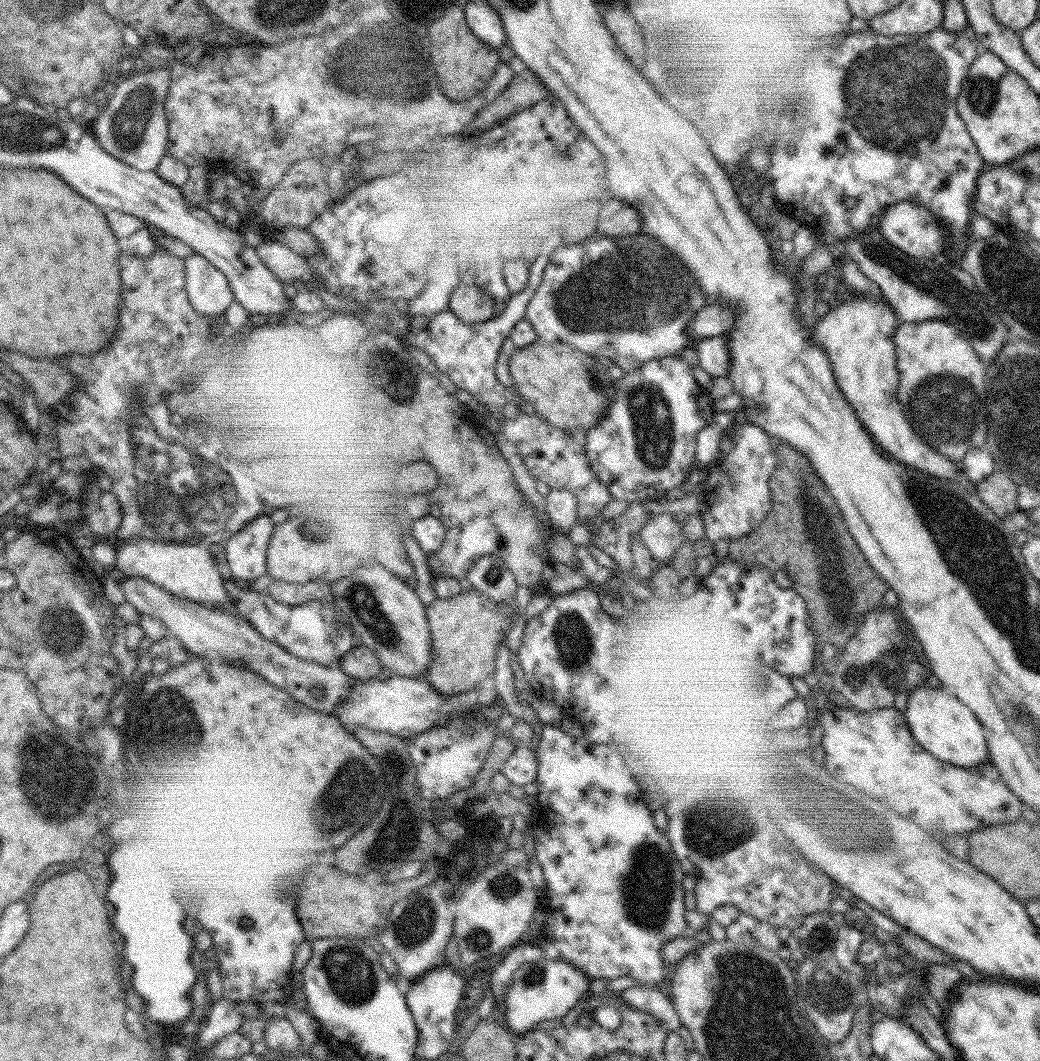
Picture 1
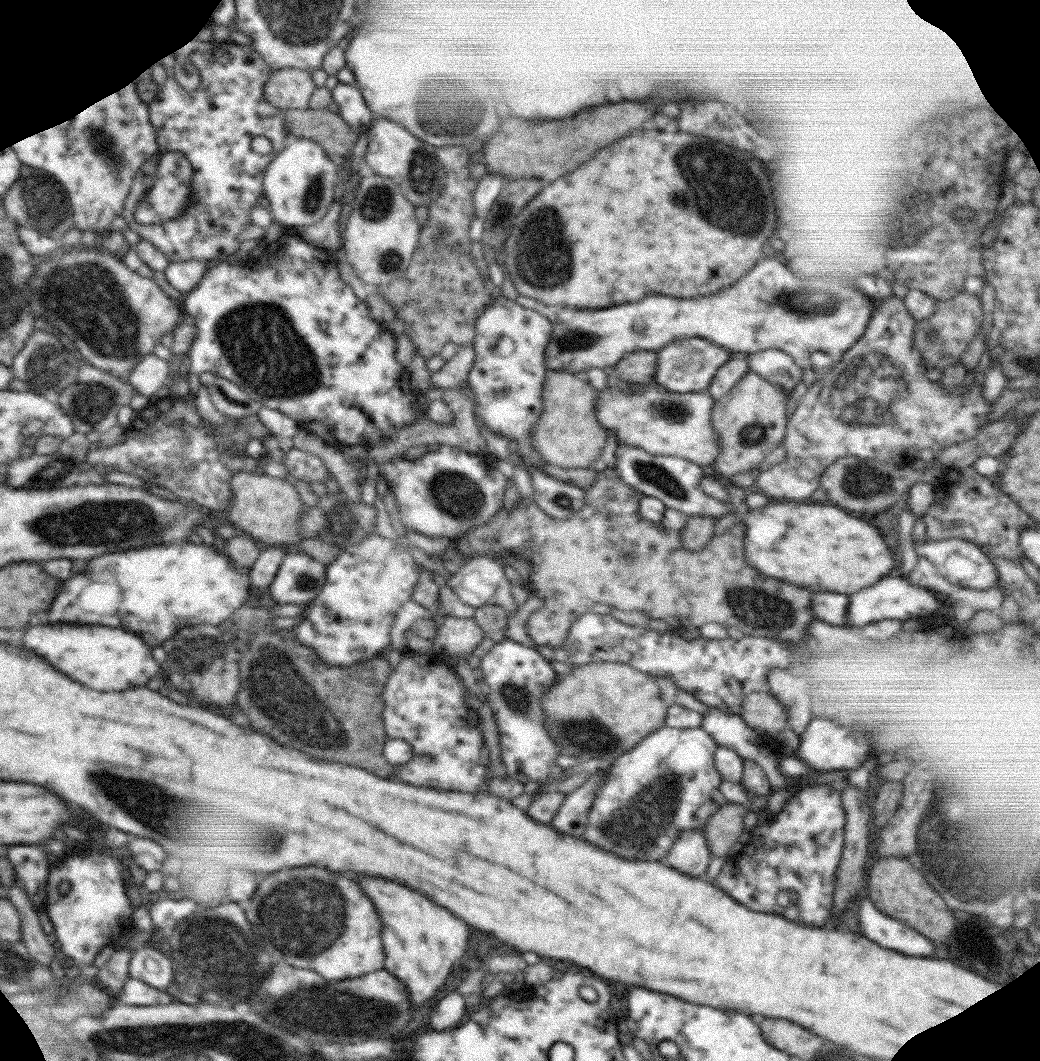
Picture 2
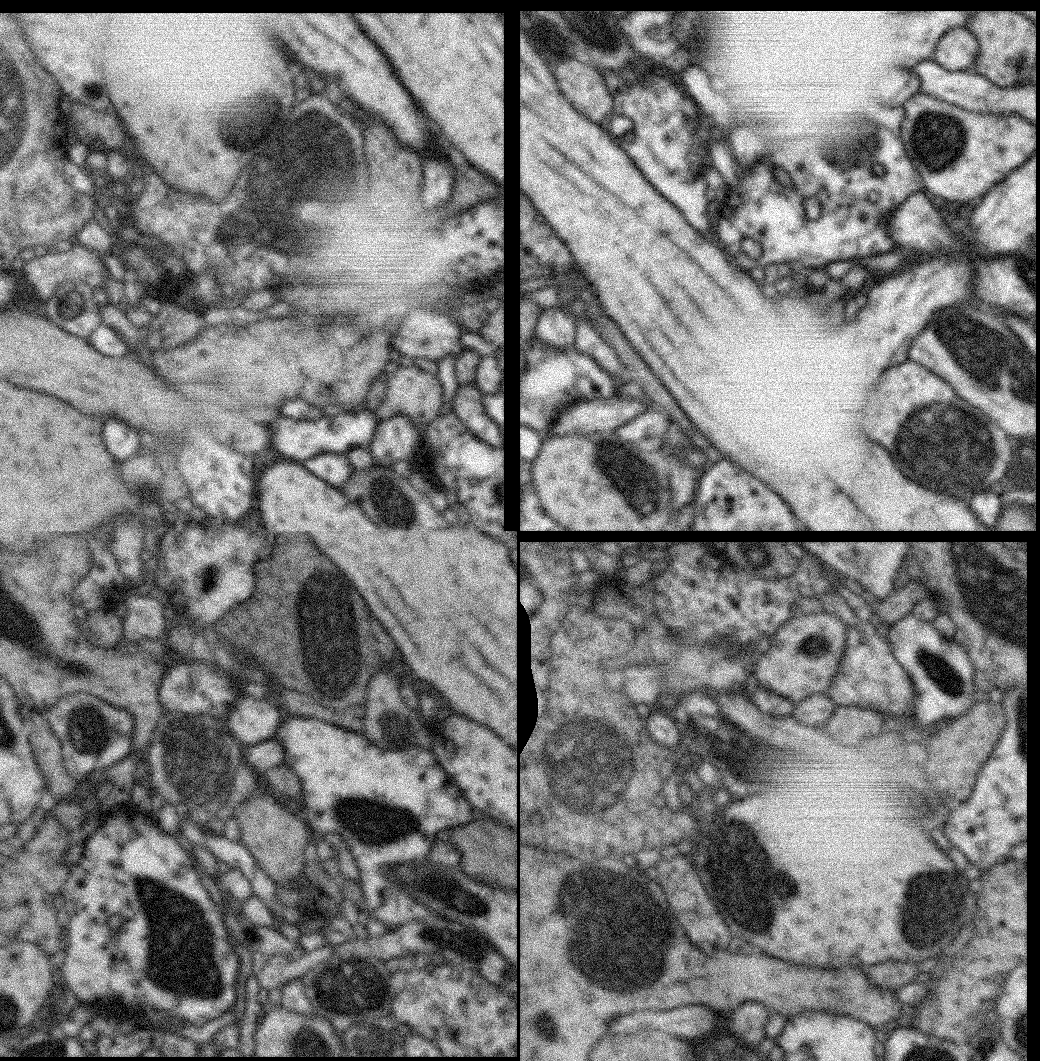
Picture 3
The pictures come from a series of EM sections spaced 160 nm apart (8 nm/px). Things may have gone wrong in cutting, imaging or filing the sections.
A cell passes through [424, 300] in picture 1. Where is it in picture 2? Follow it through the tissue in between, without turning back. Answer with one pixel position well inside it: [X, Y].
[792, 693]

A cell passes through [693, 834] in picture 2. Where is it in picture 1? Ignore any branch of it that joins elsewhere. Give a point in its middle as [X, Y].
[614, 219]

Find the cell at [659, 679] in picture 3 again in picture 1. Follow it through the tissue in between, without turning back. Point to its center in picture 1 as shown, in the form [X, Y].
[177, 483]

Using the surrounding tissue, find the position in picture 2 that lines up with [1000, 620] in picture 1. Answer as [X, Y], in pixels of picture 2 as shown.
[139, 781]

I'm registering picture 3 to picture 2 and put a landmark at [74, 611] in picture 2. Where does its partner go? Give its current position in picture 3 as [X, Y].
[474, 807]

